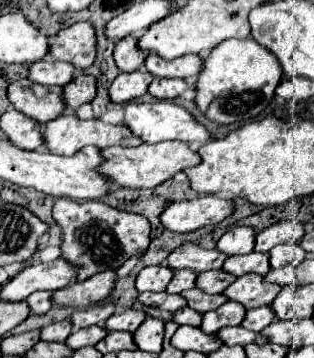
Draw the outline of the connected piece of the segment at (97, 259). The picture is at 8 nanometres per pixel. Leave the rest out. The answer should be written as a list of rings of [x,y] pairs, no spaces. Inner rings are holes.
[[[59,198],[53,206],[53,218],[63,232],[61,258],[67,258],[67,262],[75,266],[79,282],[103,270],[117,270],[131,256],[143,256],[151,242],[151,226],[147,218],[111,208],[101,200],[77,204],[69,198]]]

